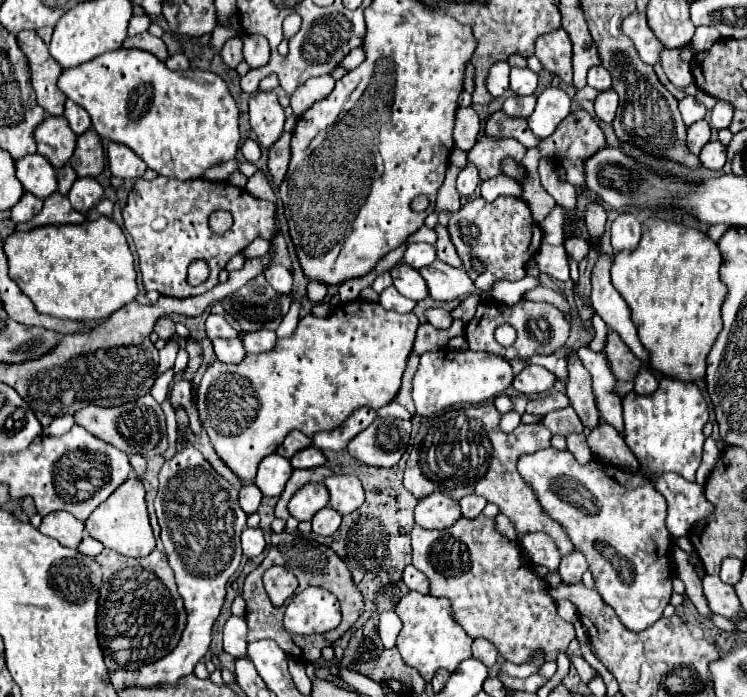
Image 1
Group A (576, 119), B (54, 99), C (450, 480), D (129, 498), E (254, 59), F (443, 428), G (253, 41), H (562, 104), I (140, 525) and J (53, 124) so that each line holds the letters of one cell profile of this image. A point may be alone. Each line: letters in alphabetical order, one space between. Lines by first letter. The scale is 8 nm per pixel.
A
B
C F
D I
E G
H
J

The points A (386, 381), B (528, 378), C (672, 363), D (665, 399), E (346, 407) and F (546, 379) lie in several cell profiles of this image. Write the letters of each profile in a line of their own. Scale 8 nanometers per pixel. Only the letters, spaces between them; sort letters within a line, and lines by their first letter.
A E
B F
C
D

